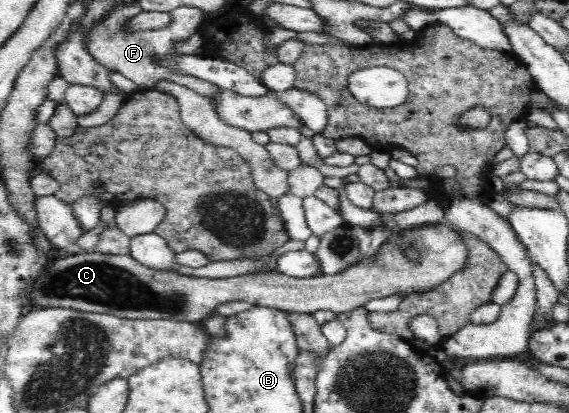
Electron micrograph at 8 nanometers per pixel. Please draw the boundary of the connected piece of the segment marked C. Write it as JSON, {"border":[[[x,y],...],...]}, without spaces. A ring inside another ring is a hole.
{"border":[[[438,223],[438,225],[422,225],[412,227],[406,231],[400,231],[396,237],[391,237],[378,249],[376,259],[364,259],[342,273],[336,275],[320,274],[314,277],[290,277],[276,270],[269,272],[254,272],[236,277],[210,279],[204,277],[192,277],[179,274],[174,270],[158,271],[150,269],[138,263],[130,254],[112,255],[100,252],[84,252],[54,259],[44,267],[34,281],[25,285],[26,299],[38,307],[48,309],[62,307],[64,309],[76,309],[90,313],[107,313],[128,319],[147,320],[174,320],[174,321],[196,321],[205,320],[216,311],[218,305],[227,301],[247,301],[253,306],[274,307],[286,312],[300,312],[313,314],[319,309],[329,309],[334,313],[344,313],[357,307],[364,306],[371,299],[382,299],[394,293],[401,293],[403,299],[406,294],[412,292],[423,292],[432,289],[446,281],[453,273],[462,270],[467,260],[467,249],[462,241],[460,231],[452,229],[449,224]],[[414,246],[420,252],[420,259],[414,263],[405,256],[405,251]]]}

